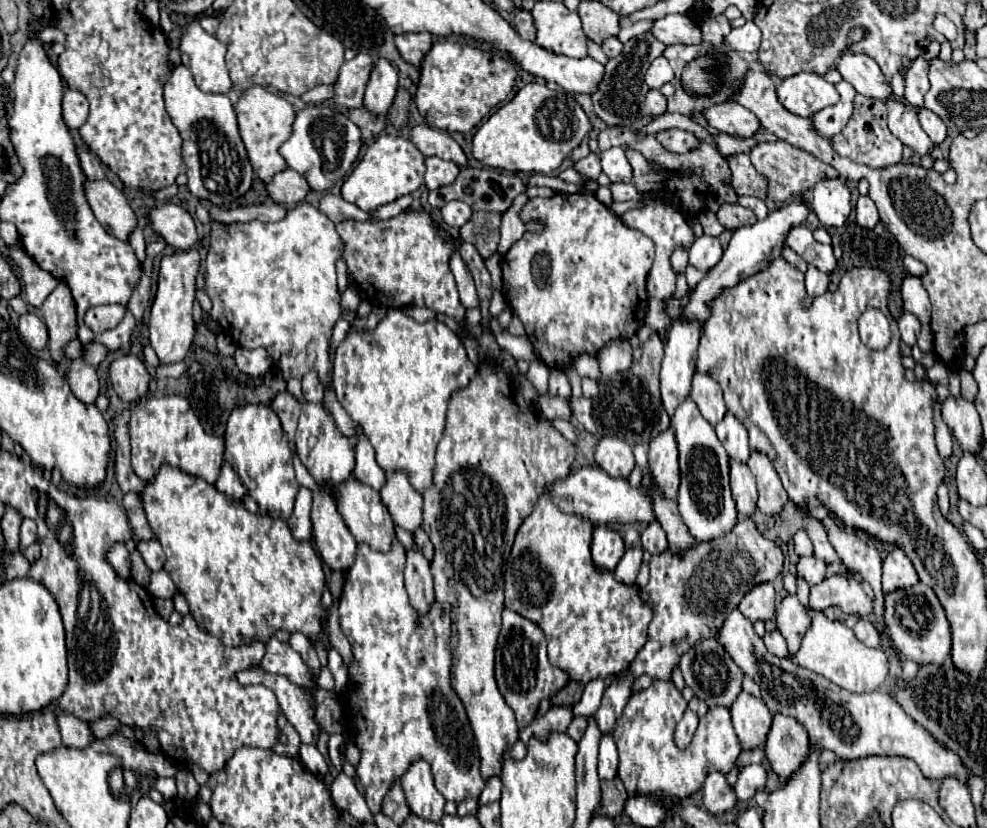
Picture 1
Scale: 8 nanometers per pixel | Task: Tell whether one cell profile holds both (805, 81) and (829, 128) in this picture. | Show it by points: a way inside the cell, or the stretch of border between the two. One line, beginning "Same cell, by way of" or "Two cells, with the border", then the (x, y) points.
Two cells, with the border (811, 118), (816, 112), (820, 112), (820, 110), (828, 106), (834, 106), (834, 104), (839, 102), (839, 94), (835, 85)

